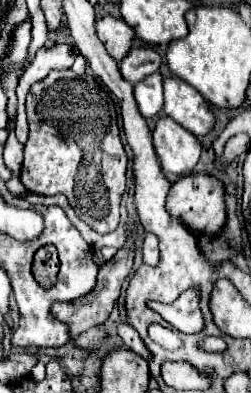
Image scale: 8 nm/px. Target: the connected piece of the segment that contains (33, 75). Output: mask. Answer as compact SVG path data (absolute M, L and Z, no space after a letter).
M59 44L53 48L41 48L33 62L29 64L29 68L25 70L25 74L19 80L17 86L17 140L21 144L27 142L27 118L25 118L25 96L29 92L29 88L37 82L43 80L51 70L67 70L71 68L75 61L75 50L67 44Z

